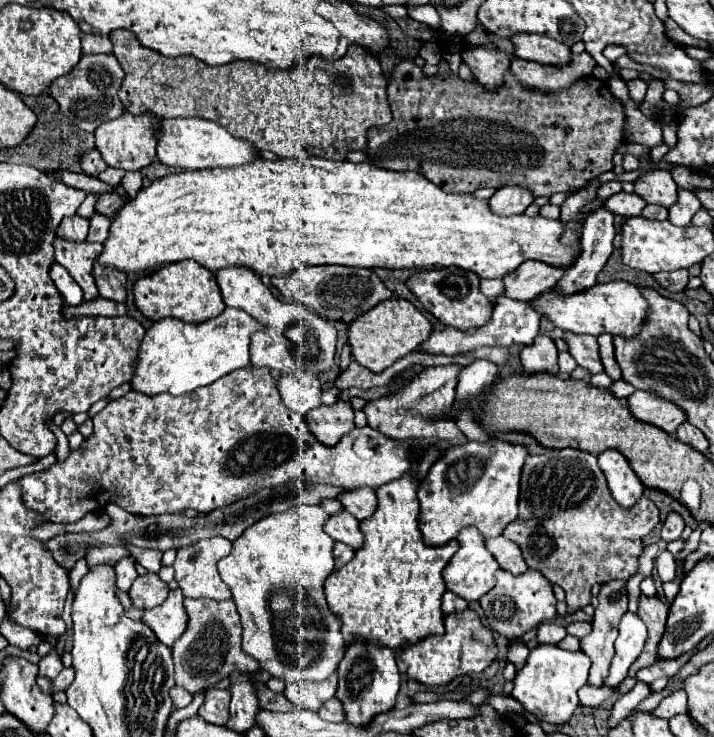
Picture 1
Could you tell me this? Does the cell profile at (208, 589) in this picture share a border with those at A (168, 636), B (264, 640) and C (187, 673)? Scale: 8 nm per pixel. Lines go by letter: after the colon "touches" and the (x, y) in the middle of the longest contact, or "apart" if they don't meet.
A: touches (182, 592)
B: touches (219, 572)
C: touches (208, 598)

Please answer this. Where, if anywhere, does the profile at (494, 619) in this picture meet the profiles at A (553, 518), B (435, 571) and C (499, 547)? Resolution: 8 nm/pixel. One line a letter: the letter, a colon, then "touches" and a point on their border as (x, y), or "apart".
A: touches (542, 575)
B: apart
C: touches (513, 573)

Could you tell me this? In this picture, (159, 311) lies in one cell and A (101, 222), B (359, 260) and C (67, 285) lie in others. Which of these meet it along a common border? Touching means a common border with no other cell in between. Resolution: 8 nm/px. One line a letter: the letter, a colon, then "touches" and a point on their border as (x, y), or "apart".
A: apart
B: touches (190, 260)
C: apart

